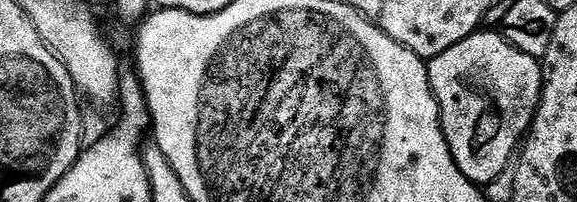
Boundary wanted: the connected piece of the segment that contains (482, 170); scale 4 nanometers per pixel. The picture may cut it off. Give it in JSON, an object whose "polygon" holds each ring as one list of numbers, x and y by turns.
{"polygon":[[480,29,430,60,427,76,457,169,476,185,493,182,507,162,509,167,539,108,543,92,540,60,521,53,498,30]]}

